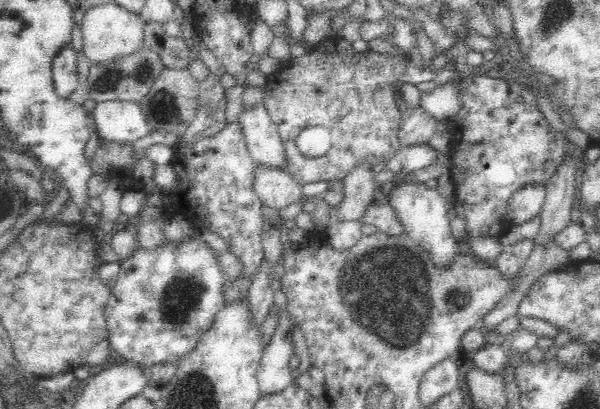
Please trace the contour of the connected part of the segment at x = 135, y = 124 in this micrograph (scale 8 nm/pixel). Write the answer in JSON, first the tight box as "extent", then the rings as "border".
{"extent":[93,100,152,141],"border":[[[103,100],[94,104],[93,116],[99,138],[108,141],[136,141],[140,137],[150,139],[152,130],[147,126],[141,105],[136,101]]]}

